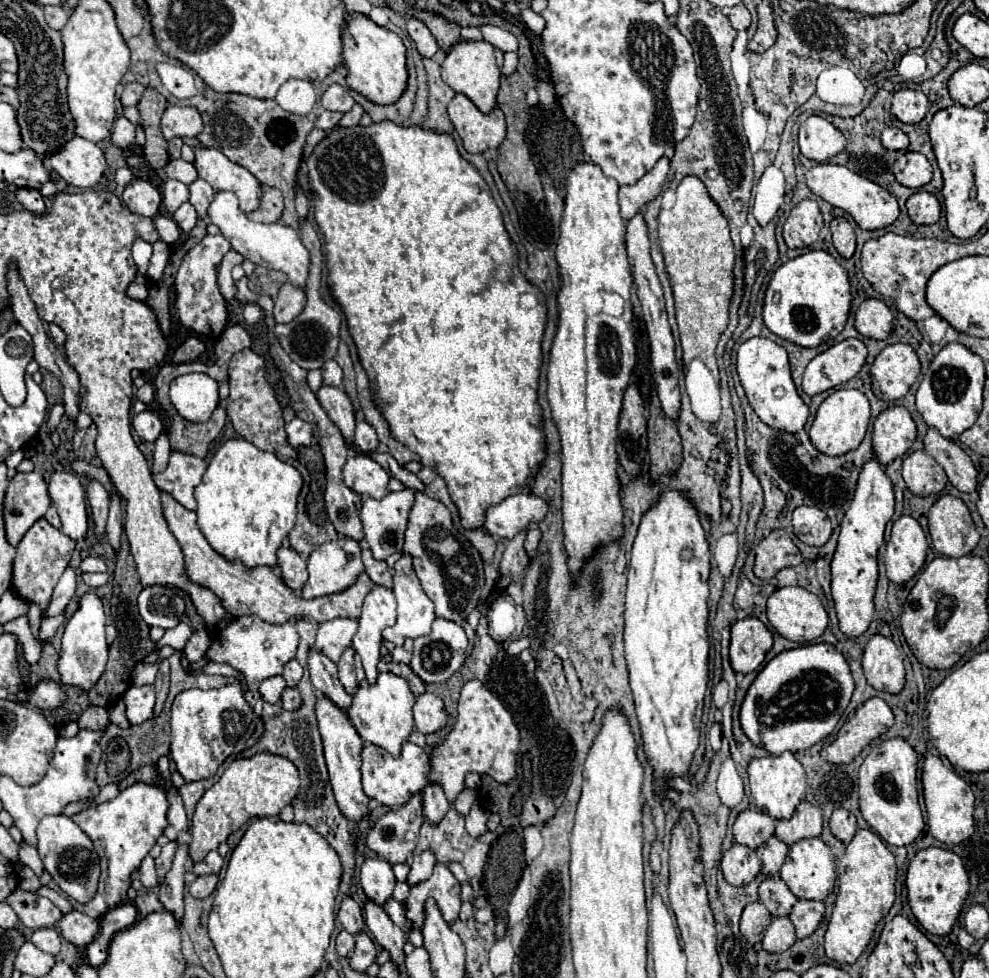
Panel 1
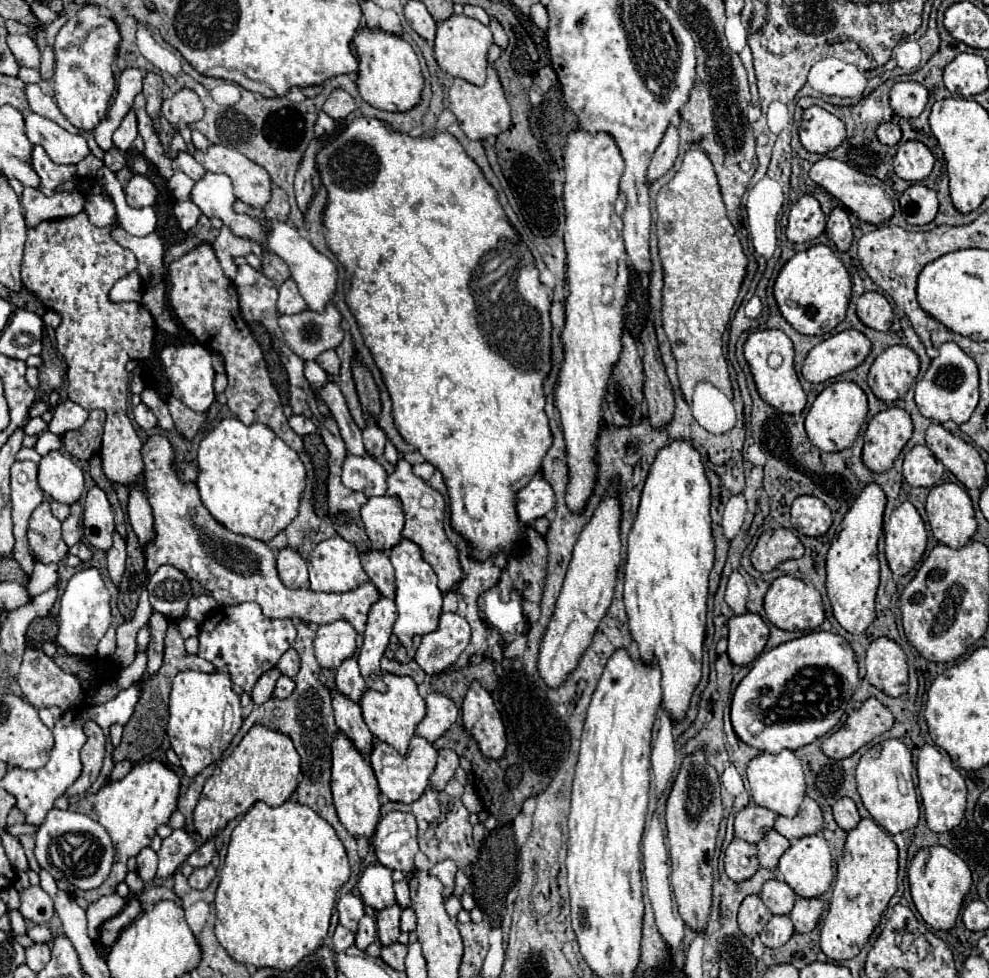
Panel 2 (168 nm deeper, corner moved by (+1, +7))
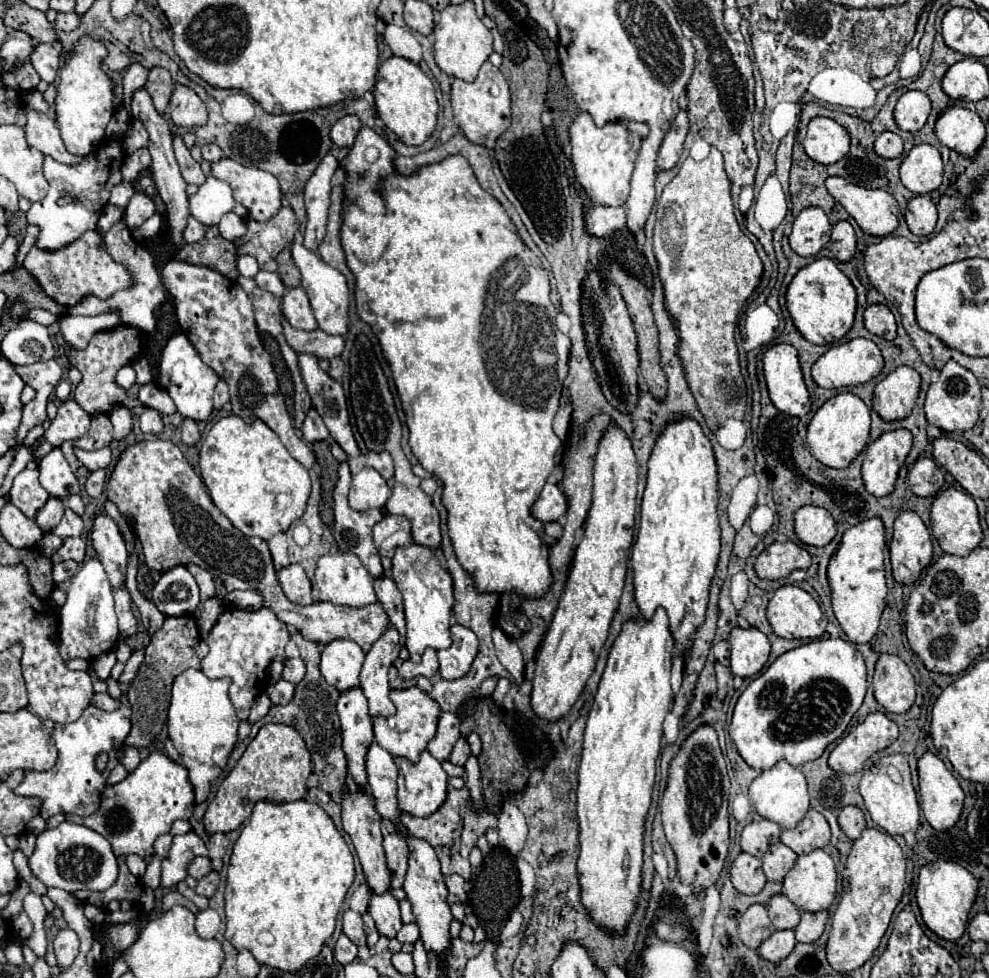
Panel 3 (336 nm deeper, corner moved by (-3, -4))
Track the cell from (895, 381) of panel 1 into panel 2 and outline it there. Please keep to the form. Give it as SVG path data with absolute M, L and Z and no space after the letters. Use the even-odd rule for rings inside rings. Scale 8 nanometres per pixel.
M893 345L887 347L869 369L869 387L875 397L883 403L893 403L903 399L909 385L919 373L919 357L915 351Z

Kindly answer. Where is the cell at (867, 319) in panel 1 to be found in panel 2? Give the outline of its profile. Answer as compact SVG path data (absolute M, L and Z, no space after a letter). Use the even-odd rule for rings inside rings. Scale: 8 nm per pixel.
M863 293L857 301L857 315L875 331L889 331L893 321L893 309L881 293Z

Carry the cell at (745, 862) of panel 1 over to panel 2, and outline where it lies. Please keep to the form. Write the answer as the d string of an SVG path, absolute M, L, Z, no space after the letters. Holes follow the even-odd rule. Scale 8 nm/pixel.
M733 839L729 843L723 861L725 861L725 873L729 875L729 879L737 883L751 879L759 869L757 847L743 839Z

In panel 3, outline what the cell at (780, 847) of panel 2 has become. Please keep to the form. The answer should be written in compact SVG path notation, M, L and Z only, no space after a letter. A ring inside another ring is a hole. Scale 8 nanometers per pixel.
M781 842L773 844L761 858L767 880L781 882L785 878L785 874L791 870L791 866L795 864L795 858L797 858L797 854L791 848L787 848L785 844L781 844Z

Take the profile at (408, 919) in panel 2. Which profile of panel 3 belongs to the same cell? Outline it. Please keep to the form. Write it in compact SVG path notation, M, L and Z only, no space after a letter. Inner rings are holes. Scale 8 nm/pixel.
M415 922L403 924L403 928L397 932L397 940L399 942L411 942L411 944L415 944L419 940L419 928L417 928L417 924Z

